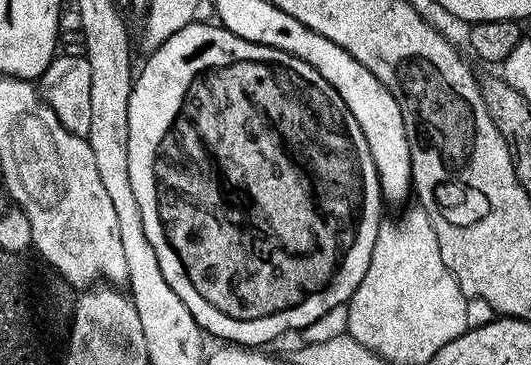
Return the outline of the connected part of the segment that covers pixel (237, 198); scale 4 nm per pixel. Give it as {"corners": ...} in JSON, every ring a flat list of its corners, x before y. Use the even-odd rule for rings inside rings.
{"corners":[[213,22,188,24,183,30,171,34,171,38,167,38,167,42,163,42,163,46,148,53,147,59,149,61,142,68,140,65,139,71,136,73,127,106,127,170,131,170,131,190,135,190,135,199,139,202,139,215,143,218,143,234,147,234,147,242,151,242,151,250,155,250,155,258,159,258,159,270,163,270,163,278,167,278,167,286,171,286,171,290,175,290,175,294,179,294,183,306,187,306,187,310,191,310,198,326,208,335,210,332,211,335,218,336,221,339,218,341,228,342,233,346,265,346,261,344,271,343,276,336,281,336,284,332,293,332,296,328,297,331,303,330,307,326,311,326,311,322,315,322,315,318,323,318,323,314,327,314,327,310,331,310,335,306,348,305,359,282,363,282,363,274,367,274,367,266,371,266,371,250,375,250,375,238,379,234,383,219,383,213,381,213,383,193,375,170,375,162,371,158,371,150,367,150,367,138,363,138,363,130,359,130,359,122,355,122,351,110,347,110,343,98,339,98,339,94,335,94,335,90,327,82,327,78,323,78,323,74,319,74,319,70,315,70,297,56,292,56,271,46,247,42]]}

